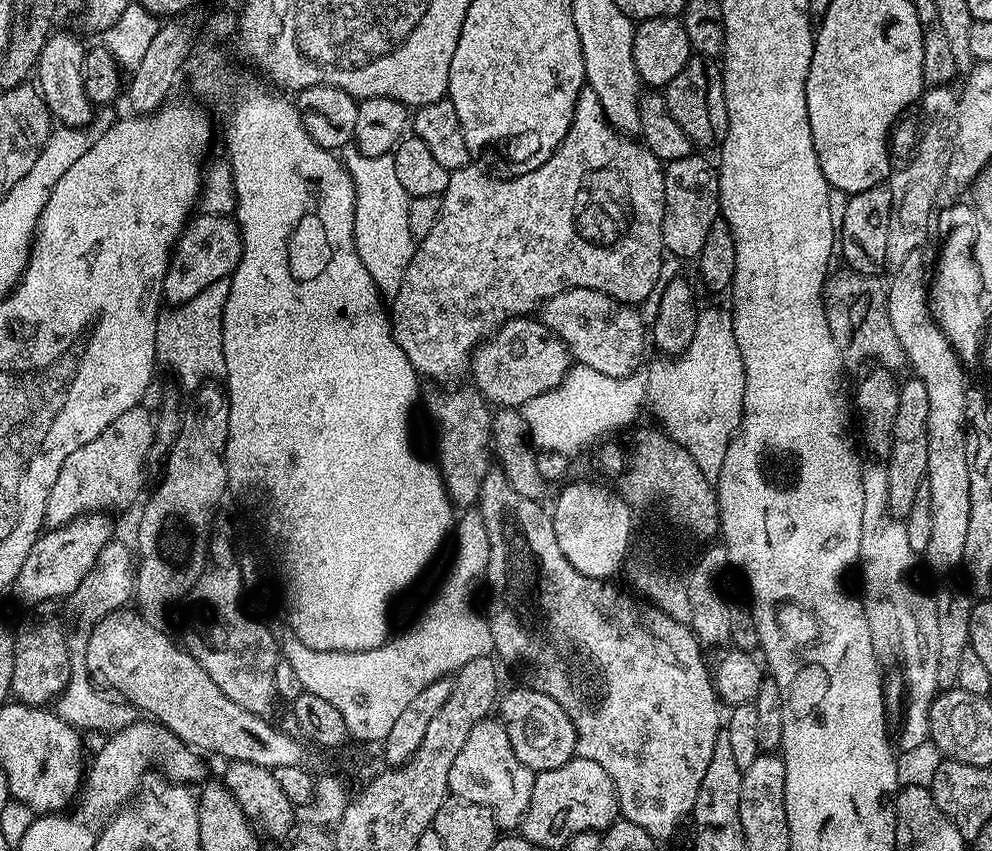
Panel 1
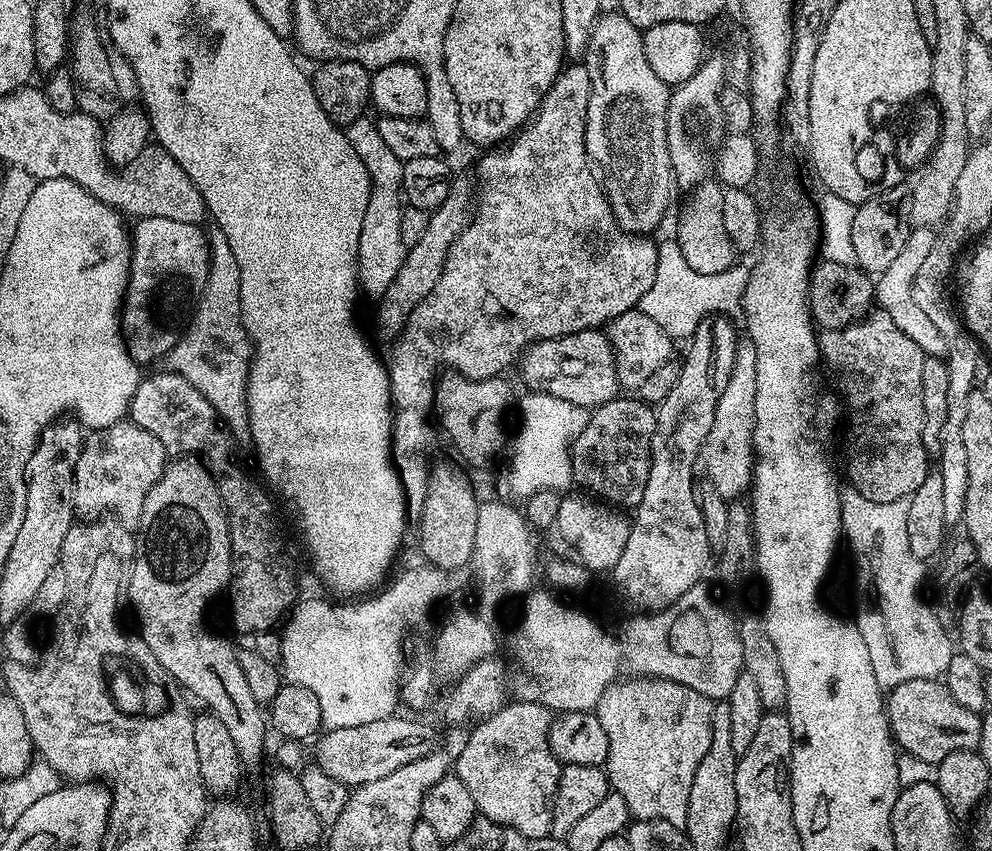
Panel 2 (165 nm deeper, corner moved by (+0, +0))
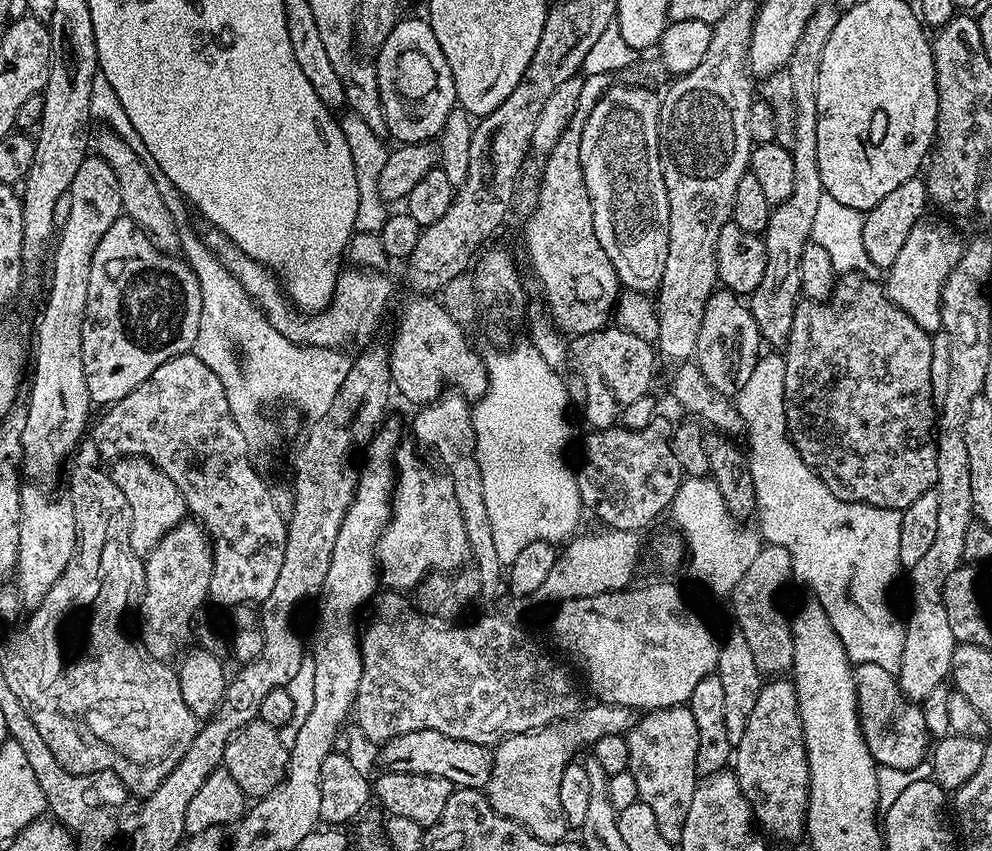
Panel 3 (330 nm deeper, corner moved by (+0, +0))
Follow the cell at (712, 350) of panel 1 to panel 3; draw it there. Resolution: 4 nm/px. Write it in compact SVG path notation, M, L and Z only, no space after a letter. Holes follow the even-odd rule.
M772 354L776 356L761 355L760 361L754 366L754 374L750 374L750 378L746 378L746 386L742 386L734 397L734 403L738 414L742 421L743 431L748 432L748 444L746 443L746 455L748 465L750 466L750 474L754 478L754 490L756 491L756 510L755 515L760 516L760 524L758 528L763 533L762 540L764 544L773 544L774 546L782 546L790 554L792 559L792 576L800 579L810 591L816 595L815 603L826 614L826 618L830 618L830 626L834 626L834 630L838 634L838 638L843 642L844 649L848 654L848 659L853 665L872 664L882 667L890 673L897 673L900 669L903 650L905 650L905 623L894 614L890 602L888 600L888 587L892 584L896 572L901 571L900 559L898 558L898 538L902 535L902 511L899 508L882 508L874 507L869 504L856 504L853 500L840 500L833 492L828 489L826 482L822 482L822 478L818 478L818 474L814 474L814 470L810 470L810 466L806 466L806 462L802 462L802 454L798 454L798 450L792 444L792 437L788 435L788 423L786 422L786 406L784 405L784 391L786 390L786 366L784 365L784 357L780 354Z

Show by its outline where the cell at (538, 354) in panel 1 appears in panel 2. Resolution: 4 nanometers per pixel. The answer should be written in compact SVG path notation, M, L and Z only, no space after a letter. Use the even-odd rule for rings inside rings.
M595 328L536 341L524 353L518 368L524 371L524 380L531 391L574 402L574 406L579 408L593 410L616 398L621 391L612 343L603 331Z

